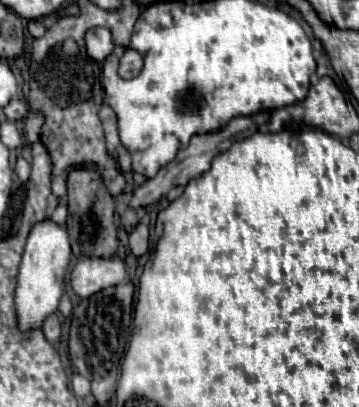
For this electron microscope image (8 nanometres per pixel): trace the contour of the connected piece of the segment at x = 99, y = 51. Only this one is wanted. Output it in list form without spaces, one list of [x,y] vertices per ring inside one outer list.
[[[104,27],[89,30],[85,34],[85,44],[87,44],[87,54],[93,60],[97,60],[97,62],[105,60],[113,52],[113,48],[115,48],[113,38],[111,38],[111,32]]]

